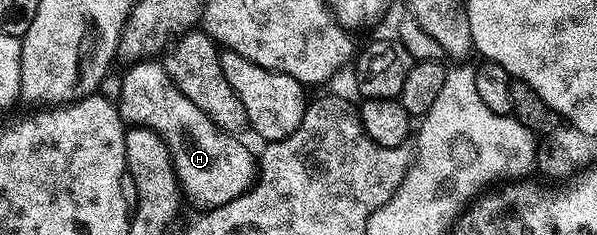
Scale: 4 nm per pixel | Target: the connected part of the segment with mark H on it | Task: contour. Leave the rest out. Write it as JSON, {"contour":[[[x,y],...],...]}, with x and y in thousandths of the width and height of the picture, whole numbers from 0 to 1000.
{"contour":[[[261,251],[240,255],[218,268],[211,289],[216,294],[208,294],[203,332],[206,383],[193,434],[196,481],[211,532],[250,545],[260,570],[266,570],[266,587],[273,587],[290,677],[290,719],[298,774],[303,779],[308,847],[315,864],[318,851],[330,894],[365,885],[400,843],[424,796],[434,745],[434,698],[427,677],[427,647],[422,647],[392,566],[375,562],[372,545],[360,536],[360,519],[353,519],[353,502],[347,502],[347,485],[340,485],[340,468],[333,468],[333,451],[327,451],[327,434],[320,434],[320,417],[313,417],[313,400],[307,400],[300,366],[293,366],[293,349],[280,315],[275,268]]]}

